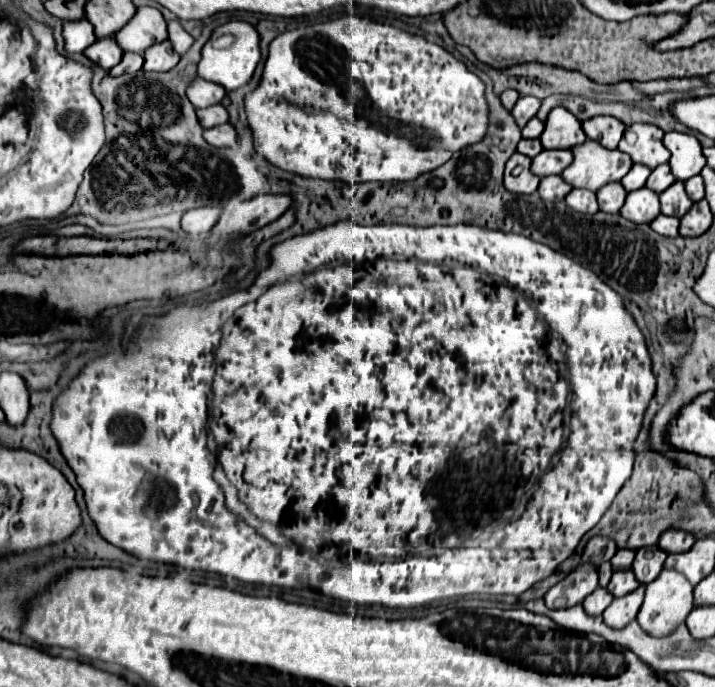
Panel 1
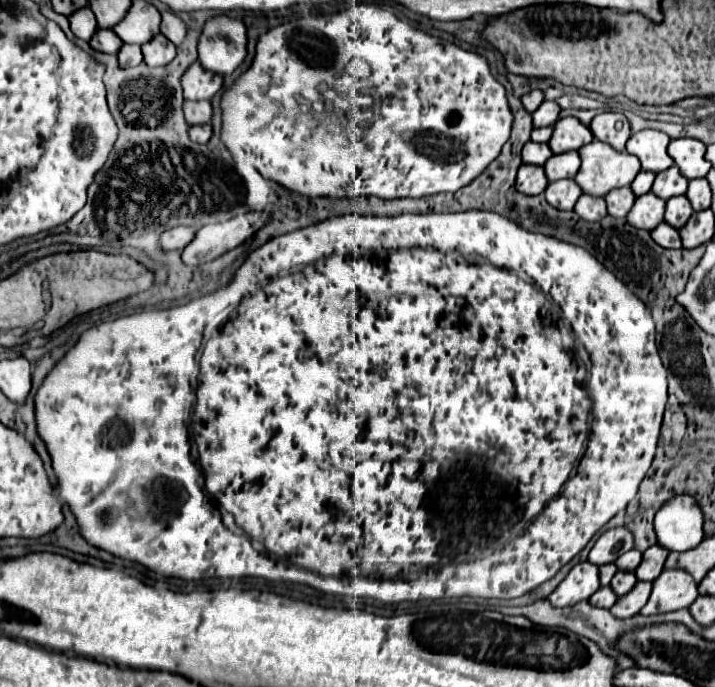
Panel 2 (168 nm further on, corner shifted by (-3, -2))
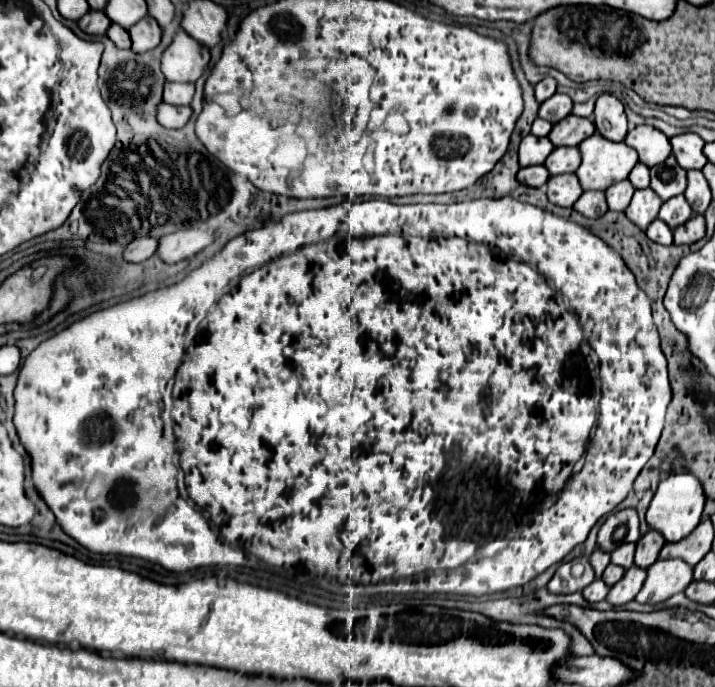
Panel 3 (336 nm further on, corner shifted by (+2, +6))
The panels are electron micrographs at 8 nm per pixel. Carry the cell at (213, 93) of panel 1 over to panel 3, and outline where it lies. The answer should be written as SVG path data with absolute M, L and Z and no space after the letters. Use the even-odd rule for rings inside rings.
M180 30L172 44L162 54L162 72L168 82L194 84L210 64L210 52L198 44L184 30Z

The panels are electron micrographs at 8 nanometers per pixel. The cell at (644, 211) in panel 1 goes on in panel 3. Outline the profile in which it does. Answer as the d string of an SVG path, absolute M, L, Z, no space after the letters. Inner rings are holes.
M650 188L646 190L636 190L632 196L630 206L626 208L626 216L630 222L634 222L640 230L646 230L646 226L656 220L658 210L662 206L662 200L652 192Z

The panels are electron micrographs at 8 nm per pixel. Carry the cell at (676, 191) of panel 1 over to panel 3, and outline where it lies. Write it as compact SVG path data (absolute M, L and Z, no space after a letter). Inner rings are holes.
M682 194L674 196L672 200L666 200L660 208L660 214L658 214L658 218L664 220L670 228L676 228L676 226L684 224L690 216L692 216L692 208Z

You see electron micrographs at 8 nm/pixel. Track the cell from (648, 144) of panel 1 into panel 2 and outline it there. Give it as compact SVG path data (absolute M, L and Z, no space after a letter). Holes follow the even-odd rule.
M659 130L635 132L627 142L627 152L641 160L641 168L659 174L673 166L673 158L667 152L669 136Z

